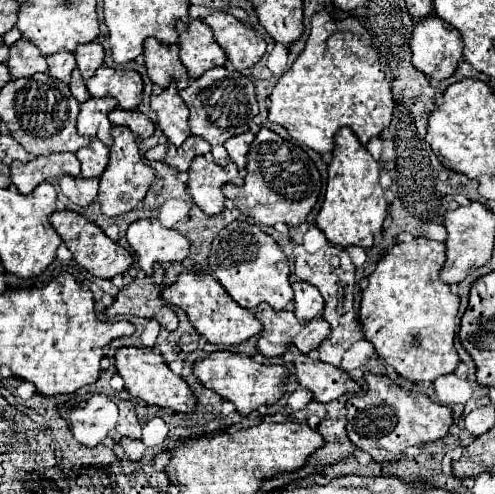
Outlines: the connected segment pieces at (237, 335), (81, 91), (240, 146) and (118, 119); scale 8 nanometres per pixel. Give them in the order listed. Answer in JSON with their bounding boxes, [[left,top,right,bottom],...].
[[163,272,263,346],[69,68,91,102],[227,132,253,170],[109,108,155,138]]

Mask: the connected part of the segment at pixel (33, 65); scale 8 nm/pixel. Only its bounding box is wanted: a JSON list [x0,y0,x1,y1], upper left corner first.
[7,38,47,78]

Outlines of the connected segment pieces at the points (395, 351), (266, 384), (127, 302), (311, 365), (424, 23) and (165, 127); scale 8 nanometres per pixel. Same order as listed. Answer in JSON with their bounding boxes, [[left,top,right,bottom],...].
[[359,238,459,382],[193,350,289,416],[107,268,177,332],[289,346,361,402],[411,16,463,80],[151,84,191,146]]

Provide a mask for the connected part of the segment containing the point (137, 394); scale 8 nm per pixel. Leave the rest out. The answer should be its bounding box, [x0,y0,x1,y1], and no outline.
[115,348,197,412]

